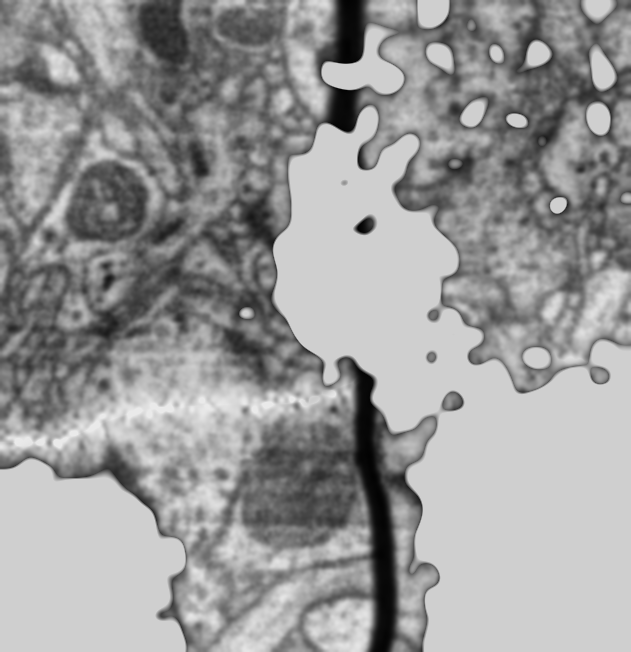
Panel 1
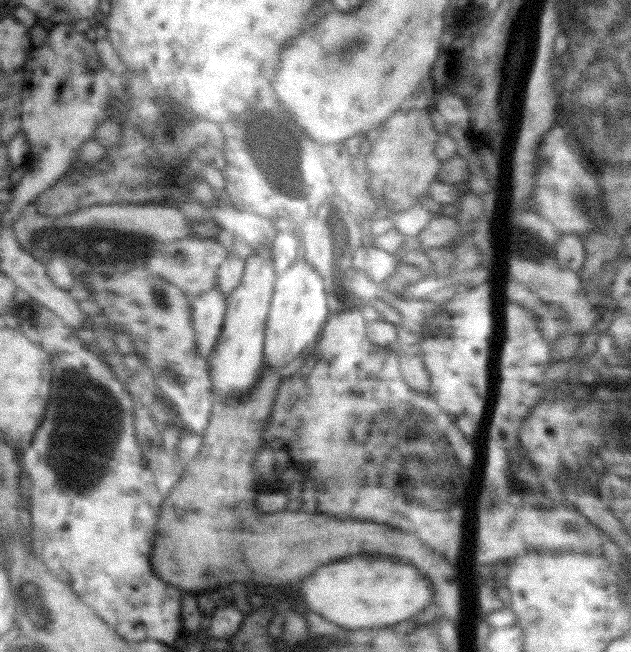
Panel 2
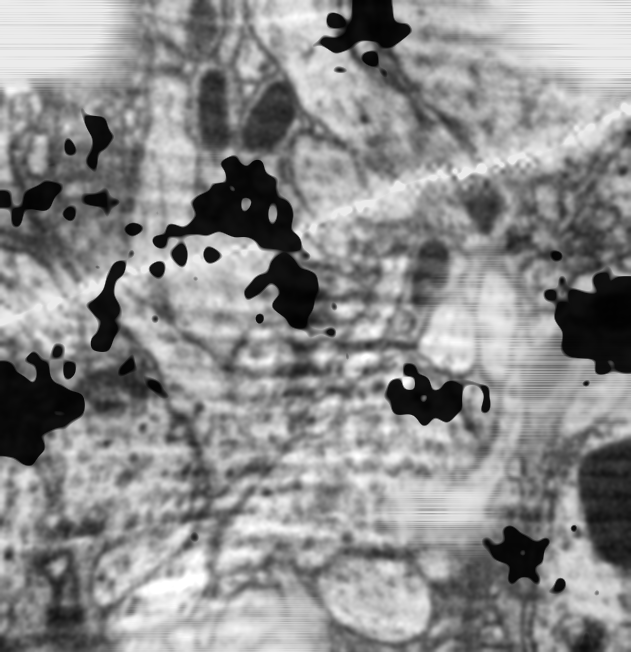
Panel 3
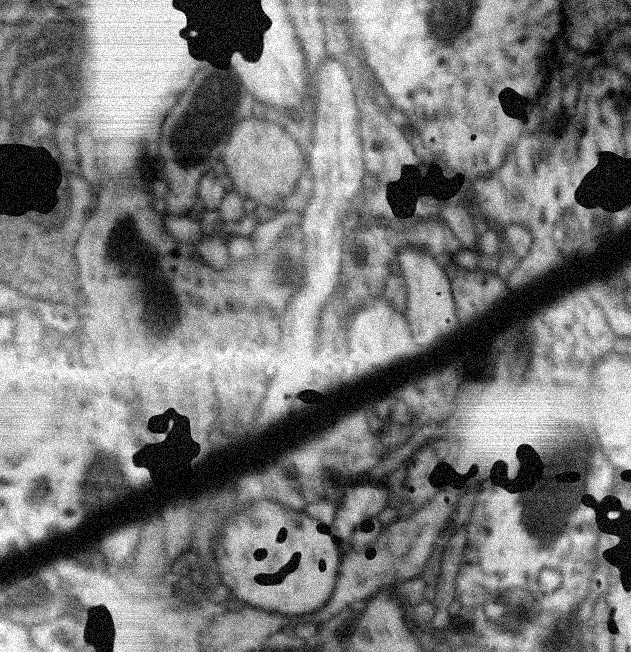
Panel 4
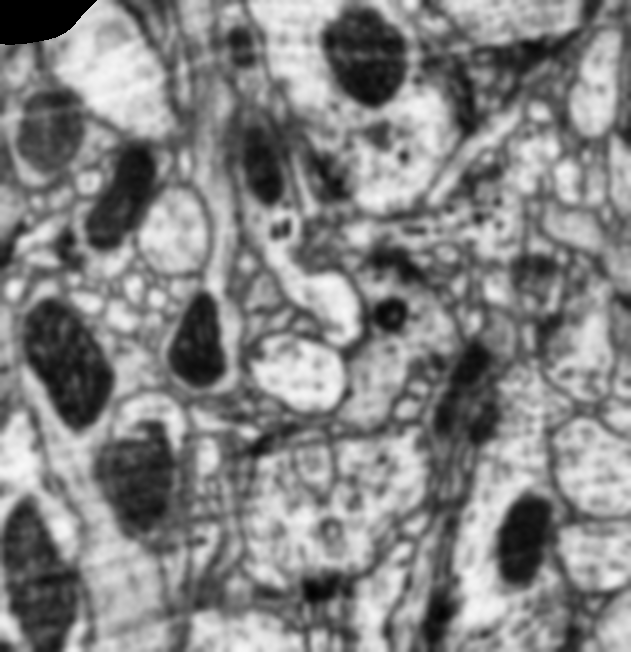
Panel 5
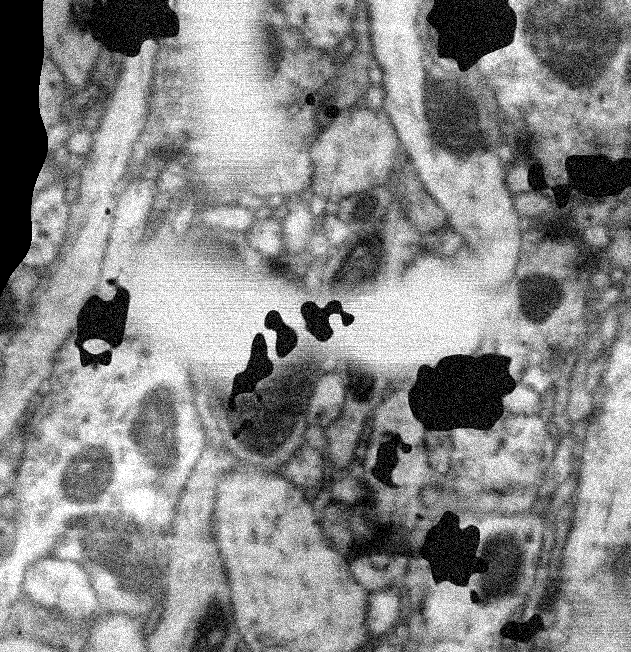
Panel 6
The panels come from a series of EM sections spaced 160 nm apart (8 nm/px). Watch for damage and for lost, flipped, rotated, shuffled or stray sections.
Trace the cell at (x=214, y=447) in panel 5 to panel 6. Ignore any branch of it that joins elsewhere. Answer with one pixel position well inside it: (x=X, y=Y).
(x=326, y=407)

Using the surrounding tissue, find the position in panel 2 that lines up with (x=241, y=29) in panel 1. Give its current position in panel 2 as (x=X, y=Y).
(x=468, y=3)

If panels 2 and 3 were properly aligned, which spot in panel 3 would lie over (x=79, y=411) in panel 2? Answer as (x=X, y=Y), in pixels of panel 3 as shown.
(x=627, y=482)

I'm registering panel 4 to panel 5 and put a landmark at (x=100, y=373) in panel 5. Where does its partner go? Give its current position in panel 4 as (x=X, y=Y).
(x=173, y=307)

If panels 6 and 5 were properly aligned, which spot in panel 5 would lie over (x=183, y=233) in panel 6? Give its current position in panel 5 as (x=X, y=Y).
(x=19, y=329)

